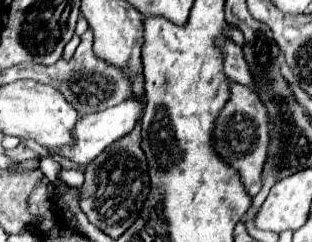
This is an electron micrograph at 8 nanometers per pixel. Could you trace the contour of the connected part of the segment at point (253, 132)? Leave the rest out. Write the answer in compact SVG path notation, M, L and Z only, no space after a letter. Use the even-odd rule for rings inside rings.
M231 82L231 98L221 110L215 124L215 150L229 162L235 170L239 170L245 190L255 196L261 188L261 172L267 160L267 146L271 142L271 120L267 118L267 108L259 102L259 96L243 86Z

